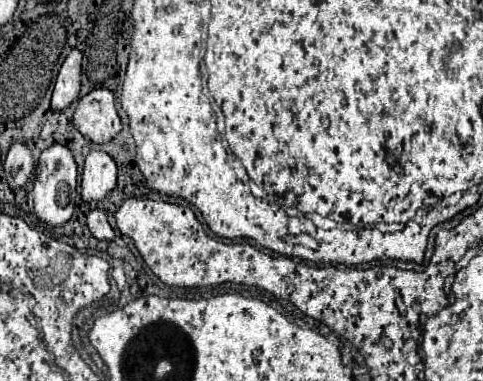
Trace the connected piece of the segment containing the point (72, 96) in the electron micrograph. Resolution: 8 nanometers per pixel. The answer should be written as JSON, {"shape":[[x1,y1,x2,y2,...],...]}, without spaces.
{"shape":[[73,49,59,69,51,97,51,111,67,109,79,97,79,91,81,91,81,51]]}

